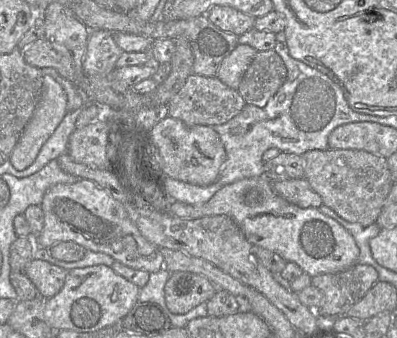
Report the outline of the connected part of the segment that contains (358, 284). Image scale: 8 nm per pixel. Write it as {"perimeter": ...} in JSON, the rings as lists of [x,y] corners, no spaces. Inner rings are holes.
{"perimeter":[[[359,263],[341,272],[313,276],[311,284],[324,293],[323,304],[315,311],[322,316],[346,316],[346,312],[378,281],[379,276],[374,267]]]}

